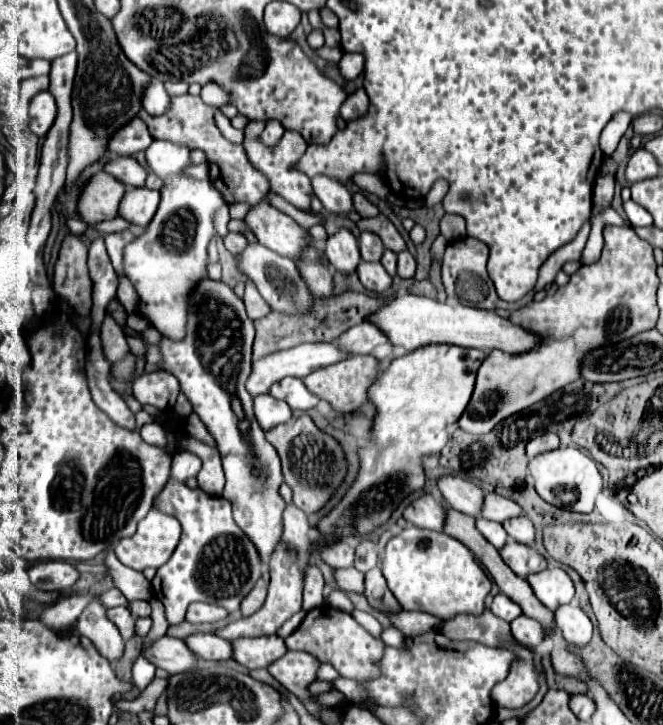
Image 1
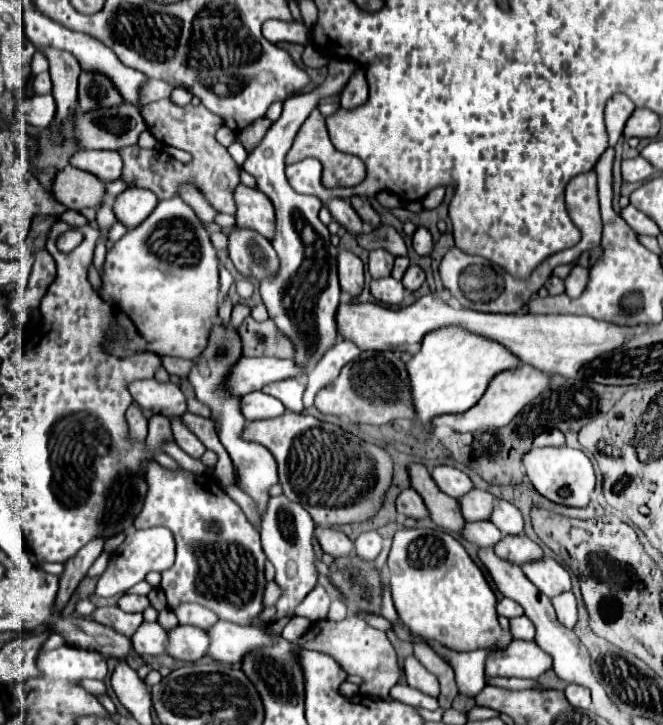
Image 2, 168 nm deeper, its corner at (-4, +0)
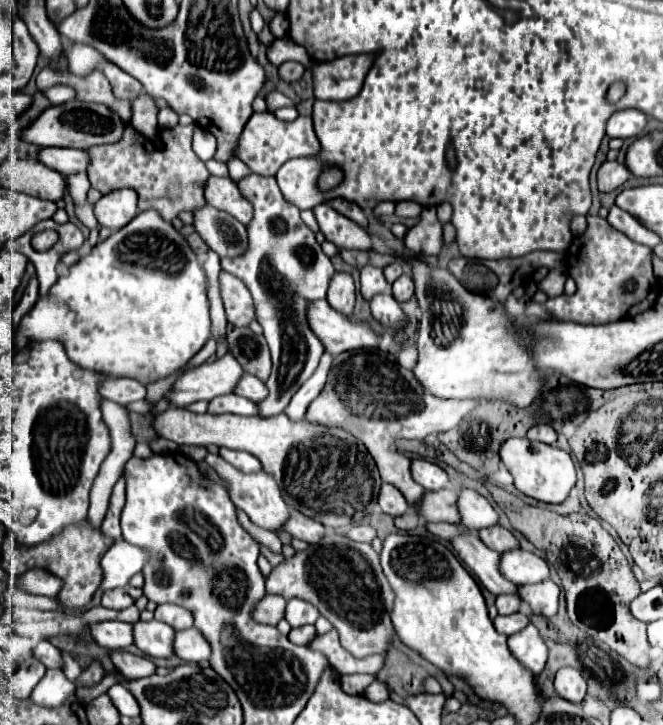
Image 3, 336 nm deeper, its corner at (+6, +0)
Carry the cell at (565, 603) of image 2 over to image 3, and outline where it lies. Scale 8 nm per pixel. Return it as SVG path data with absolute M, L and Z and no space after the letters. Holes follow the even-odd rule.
M548 578L548 582L536 582L528 586L518 586L520 598L530 604L536 614L554 616L558 610L558 596L560 588Z

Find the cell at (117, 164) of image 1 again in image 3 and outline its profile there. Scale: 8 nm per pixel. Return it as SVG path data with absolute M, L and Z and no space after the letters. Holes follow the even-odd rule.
M42 148L38 152L38 160L44 166L58 170L62 176L74 174L74 172L84 172L88 166L86 152L74 150L74 148Z

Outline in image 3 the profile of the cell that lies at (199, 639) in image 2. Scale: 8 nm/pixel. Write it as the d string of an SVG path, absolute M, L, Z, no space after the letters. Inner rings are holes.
M138 620L134 626L134 644L152 658L168 658L172 656L172 638L174 630L158 620Z

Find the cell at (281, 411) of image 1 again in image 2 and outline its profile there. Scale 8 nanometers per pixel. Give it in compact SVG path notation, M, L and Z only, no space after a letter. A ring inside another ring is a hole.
M252 392L242 398L242 414L248 420L268 420L282 416L286 412L284 404L264 392Z

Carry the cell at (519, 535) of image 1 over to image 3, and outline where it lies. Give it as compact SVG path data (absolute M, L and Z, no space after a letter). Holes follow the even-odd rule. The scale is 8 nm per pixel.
M462 488L458 492L458 512L460 512L460 522L472 530L480 530L480 528L498 524L496 510L476 490Z

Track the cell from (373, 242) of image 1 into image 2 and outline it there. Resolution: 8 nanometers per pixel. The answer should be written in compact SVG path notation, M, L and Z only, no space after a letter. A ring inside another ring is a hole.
M384 248L370 250L370 258L368 258L368 270L370 270L372 278L390 276L392 264L394 264L394 256L392 256L392 254L388 254L388 250L384 250Z

